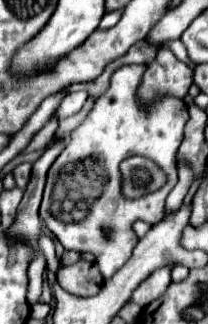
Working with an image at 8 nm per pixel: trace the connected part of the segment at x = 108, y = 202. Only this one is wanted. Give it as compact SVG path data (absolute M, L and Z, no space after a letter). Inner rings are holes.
M129 64L121 66L111 74L111 84L109 90L97 98L93 110L89 116L83 120L79 128L71 132L71 140L65 146L65 150L59 154L59 158L53 162L53 166L47 172L47 186L41 202L41 220L45 226L57 236L57 240L63 244L65 250L77 250L77 252L89 252L95 256L95 262L101 270L103 280L107 282L127 260L133 250L133 246L139 242L137 236L131 230L131 224L135 220L145 220L145 222L159 222L163 218L163 204L171 188L177 184L177 166L175 166L175 154L183 138L183 126L189 118L187 106L183 100L167 96L161 102L157 102L153 108L141 110L135 104L135 90L137 84L145 72L145 64ZM131 156L143 156L159 164L159 168L165 172L167 182L151 194L143 194L141 198L125 198L121 192L121 170L119 164Z

